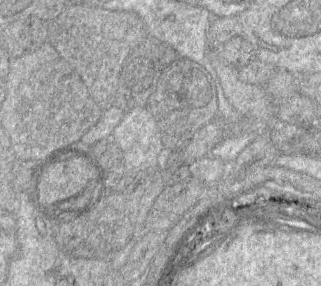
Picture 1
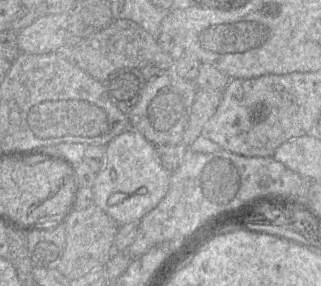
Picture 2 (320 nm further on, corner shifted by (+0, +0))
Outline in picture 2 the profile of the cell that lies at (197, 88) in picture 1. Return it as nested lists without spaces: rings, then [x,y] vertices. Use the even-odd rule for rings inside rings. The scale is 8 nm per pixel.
[[[174,68],[146,83],[141,98],[128,115],[130,129],[142,134],[154,146],[181,146],[198,88],[193,81],[181,78]]]

